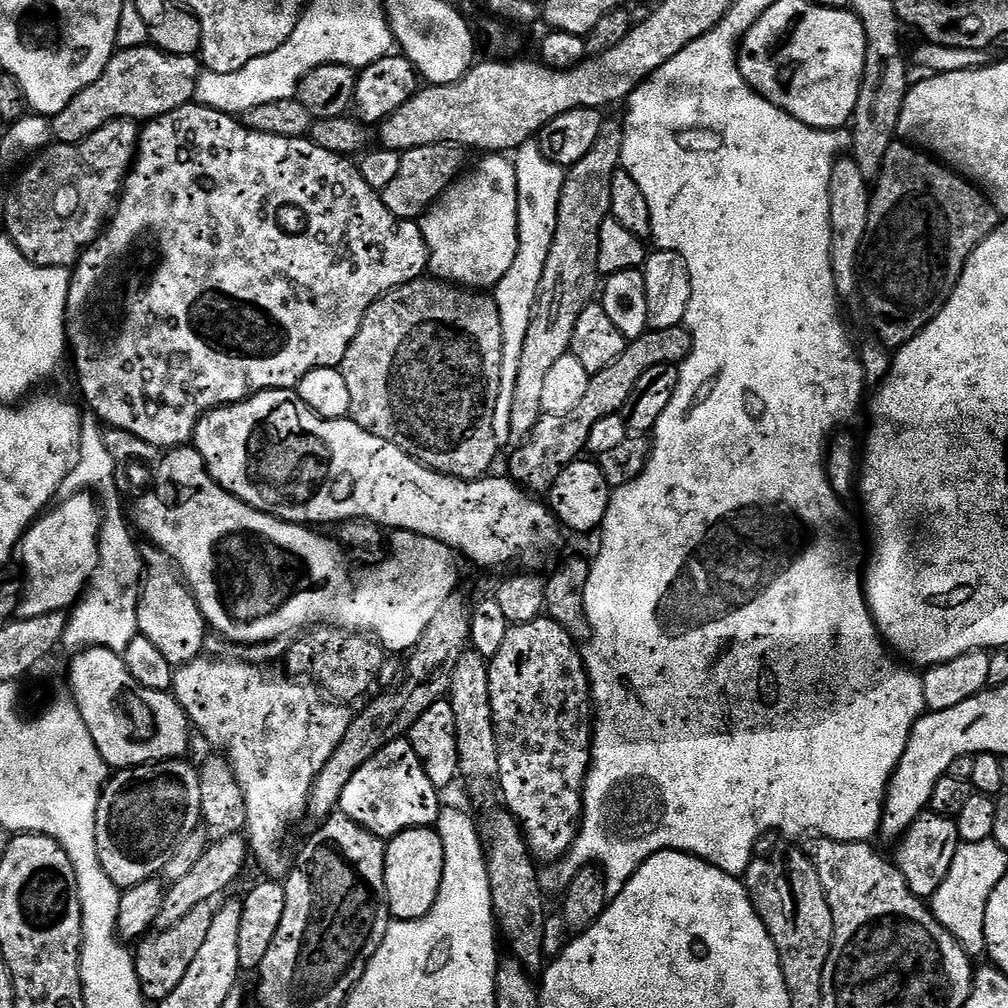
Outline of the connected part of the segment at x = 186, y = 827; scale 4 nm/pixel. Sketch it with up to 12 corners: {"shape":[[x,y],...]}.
{"shape":[[197,765],[119,769],[96,811],[117,888],[159,877],[201,827]]}

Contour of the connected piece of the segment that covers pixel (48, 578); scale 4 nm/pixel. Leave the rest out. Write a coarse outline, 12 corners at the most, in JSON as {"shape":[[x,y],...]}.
{"shape":[[77,494],[18,545],[19,615],[71,609],[100,567],[102,508]]}

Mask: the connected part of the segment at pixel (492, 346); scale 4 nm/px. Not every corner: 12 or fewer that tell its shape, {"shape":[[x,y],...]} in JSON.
{"shape":[[435,278],[375,300],[348,416],[443,476],[493,471],[502,318]]}

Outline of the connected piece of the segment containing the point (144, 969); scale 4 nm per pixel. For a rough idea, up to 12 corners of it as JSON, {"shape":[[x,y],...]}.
{"shape":[[213,901],[139,941],[145,1001],[186,978],[214,922]]}

